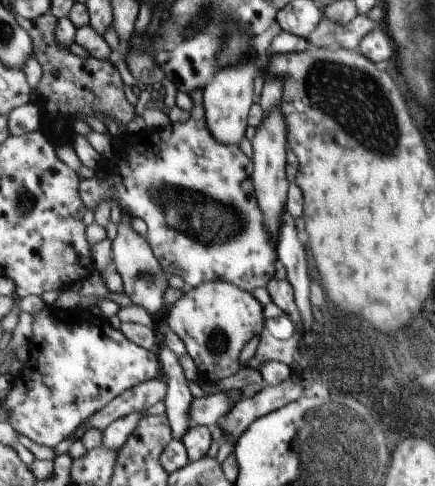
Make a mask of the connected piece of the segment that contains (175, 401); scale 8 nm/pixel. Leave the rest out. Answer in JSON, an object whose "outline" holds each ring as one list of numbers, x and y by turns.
{"outline":[[162,345,159,347,159,359,163,364,163,373,166,375,166,395,162,399,165,406,165,415,168,419,168,424,170,427,170,432,175,440,180,440,185,432,190,428,188,425,188,413,191,400,191,393,187,388,187,382,183,377,183,372,179,363,177,362,178,357,175,357,173,353,169,352,168,349]]}

